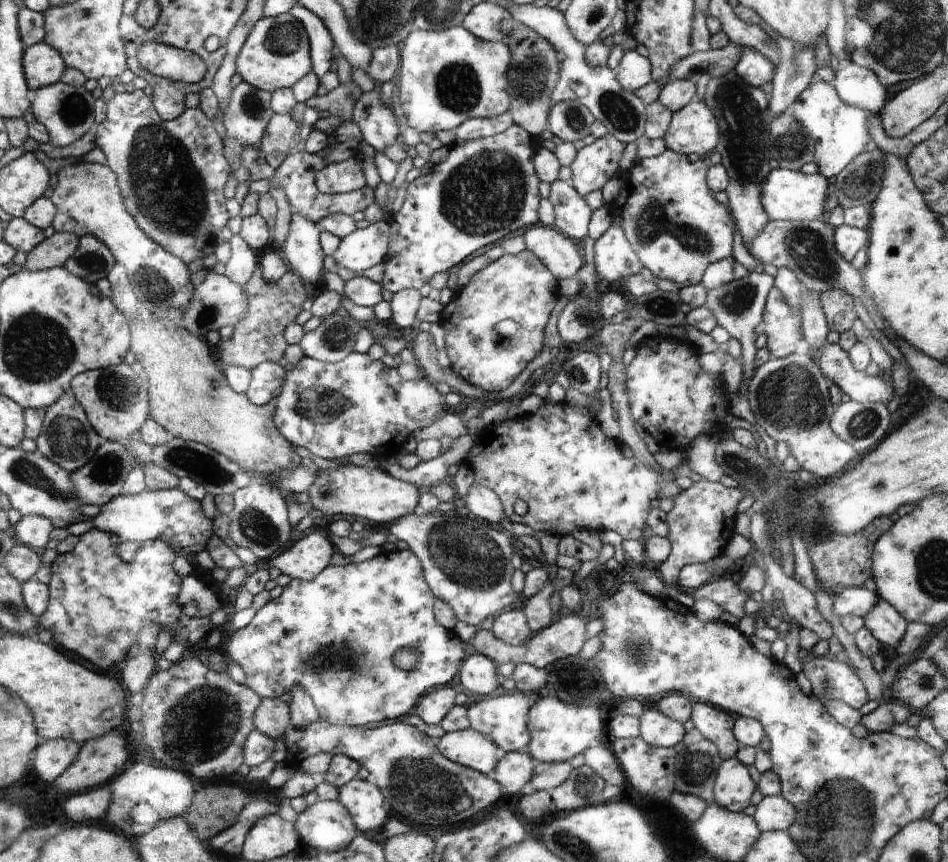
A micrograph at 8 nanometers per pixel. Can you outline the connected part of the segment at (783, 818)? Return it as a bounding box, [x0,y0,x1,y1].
[753,794,797,833]

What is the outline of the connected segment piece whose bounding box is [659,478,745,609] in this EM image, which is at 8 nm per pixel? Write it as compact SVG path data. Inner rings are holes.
M702 478L686 490L681 490L678 496L674 496L673 508L666 513L666 524L669 531L667 538L672 543L672 552L659 567L661 578L668 597L675 602L682 603L692 609L694 597L687 595L684 589L678 584L681 570L686 565L694 563L706 563L716 556L722 554L722 548L726 540L733 540L734 514L739 509L739 504L745 494L737 486L728 487L719 482L712 482Z

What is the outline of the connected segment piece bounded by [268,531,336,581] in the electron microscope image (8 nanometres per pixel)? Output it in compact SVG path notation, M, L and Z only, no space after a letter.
M310 531L284 553L268 560L268 570L276 568L281 574L301 581L314 580L330 564L334 552L334 546L322 534Z

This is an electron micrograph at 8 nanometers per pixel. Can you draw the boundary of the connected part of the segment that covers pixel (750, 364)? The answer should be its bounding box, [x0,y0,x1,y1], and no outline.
[706,272,775,382]

